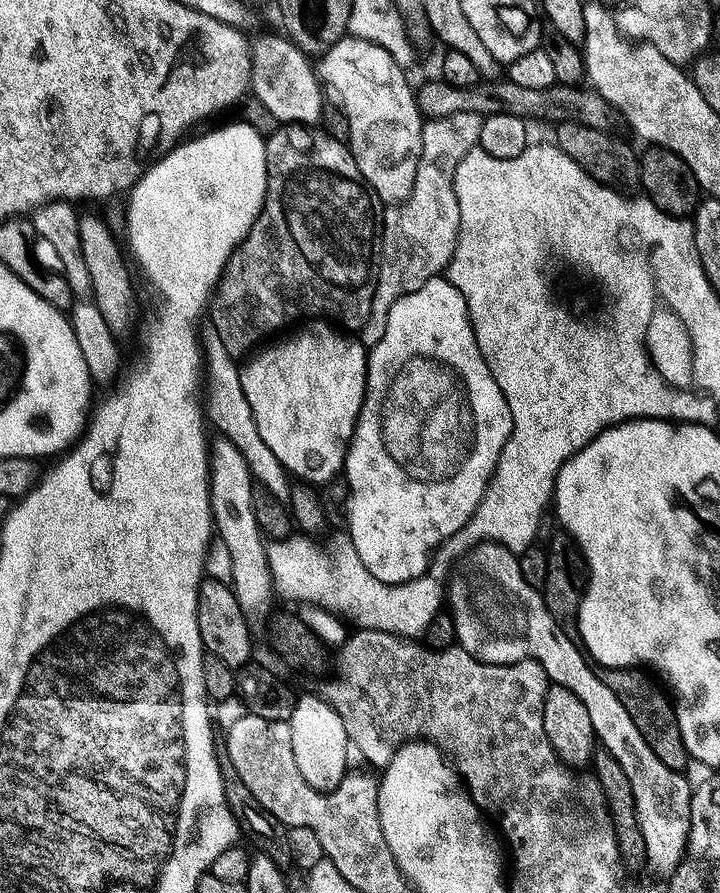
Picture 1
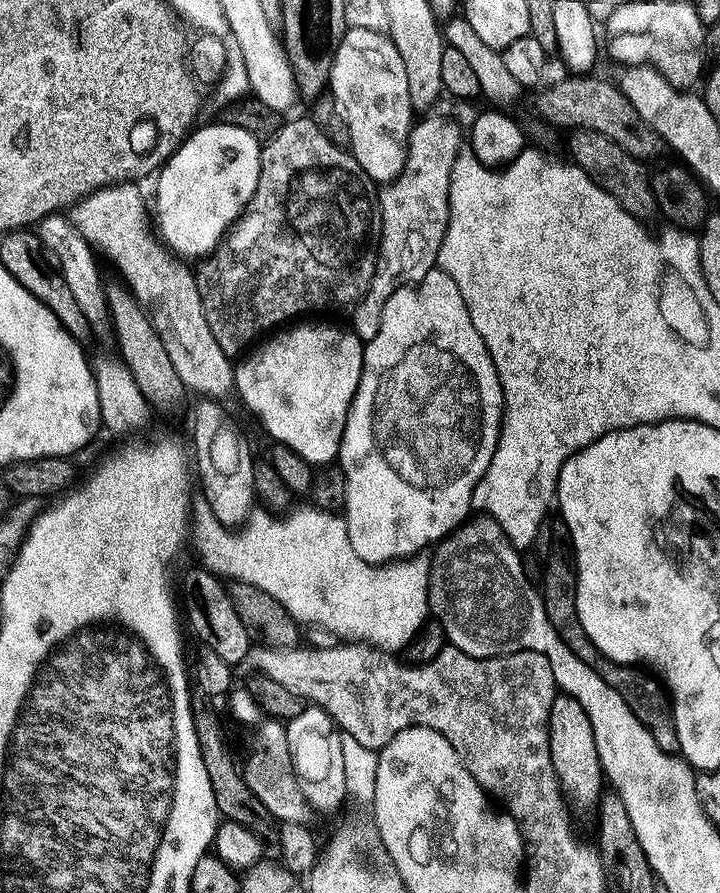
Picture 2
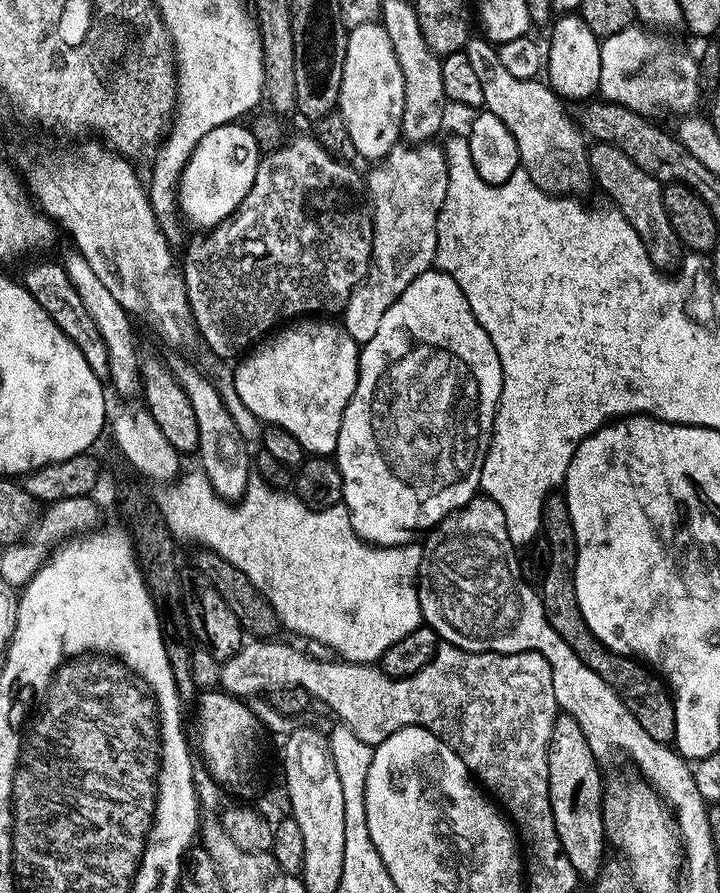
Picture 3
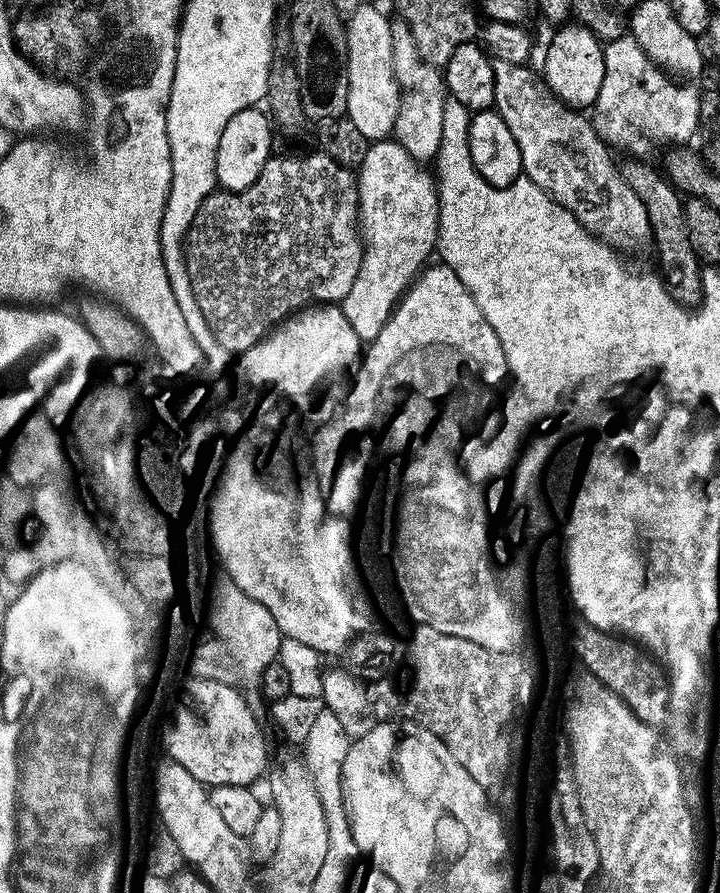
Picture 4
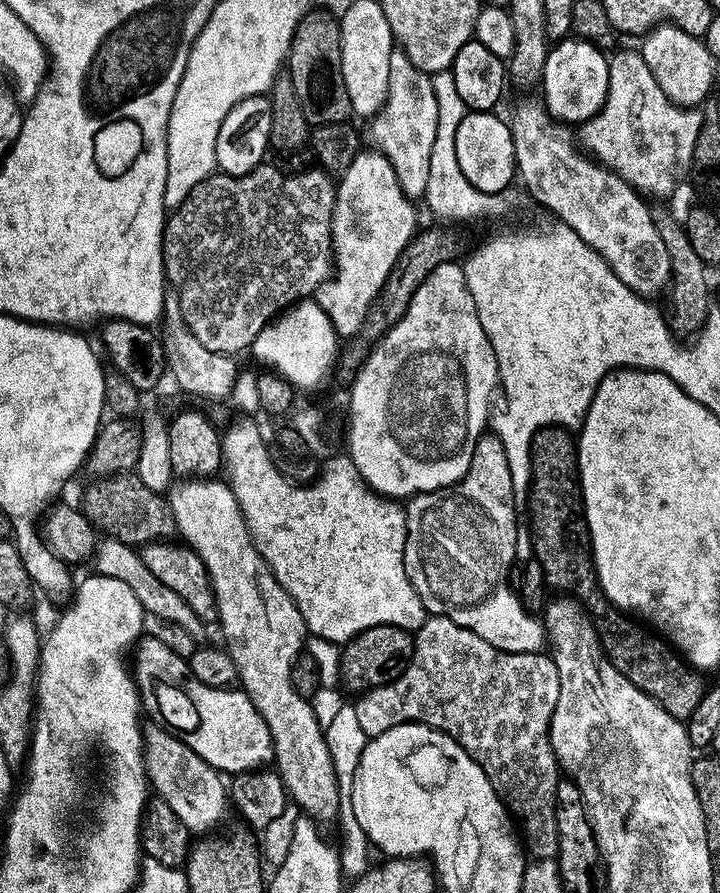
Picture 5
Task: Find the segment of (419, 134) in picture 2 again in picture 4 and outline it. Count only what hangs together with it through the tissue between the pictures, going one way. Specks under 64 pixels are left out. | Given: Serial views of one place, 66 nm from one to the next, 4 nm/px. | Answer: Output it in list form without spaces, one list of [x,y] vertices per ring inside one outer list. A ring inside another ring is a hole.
[[[385,138],[365,147],[364,156],[360,159],[358,171],[355,173],[362,259],[360,273],[354,278],[342,301],[342,311],[348,325],[354,330],[354,334],[358,334],[361,342],[370,342],[382,330],[398,301],[405,295],[410,281],[425,267],[424,259],[427,258],[428,251],[433,251],[436,242],[438,185],[433,173],[423,172],[420,167],[395,139]]]

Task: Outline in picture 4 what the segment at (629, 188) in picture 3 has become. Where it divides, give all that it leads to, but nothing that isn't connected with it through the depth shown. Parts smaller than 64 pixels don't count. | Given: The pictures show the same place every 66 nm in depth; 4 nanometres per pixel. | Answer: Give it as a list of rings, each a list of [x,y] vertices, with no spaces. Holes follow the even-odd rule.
[[[630,158],[621,163],[620,169],[623,180],[641,199],[646,207],[647,221],[650,222],[653,247],[658,252],[660,277],[664,287],[681,307],[694,308],[703,301],[704,278],[700,270],[702,264],[690,246],[688,224],[684,222],[684,212],[680,202],[681,195],[673,188],[671,181],[666,179],[657,169],[656,171],[644,164],[645,161]]]

